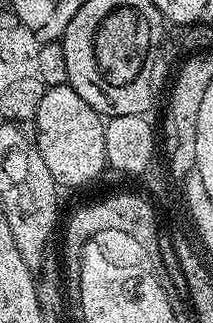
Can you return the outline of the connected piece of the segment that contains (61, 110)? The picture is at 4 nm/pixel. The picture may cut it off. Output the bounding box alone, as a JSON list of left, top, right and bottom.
[34,86,106,187]

